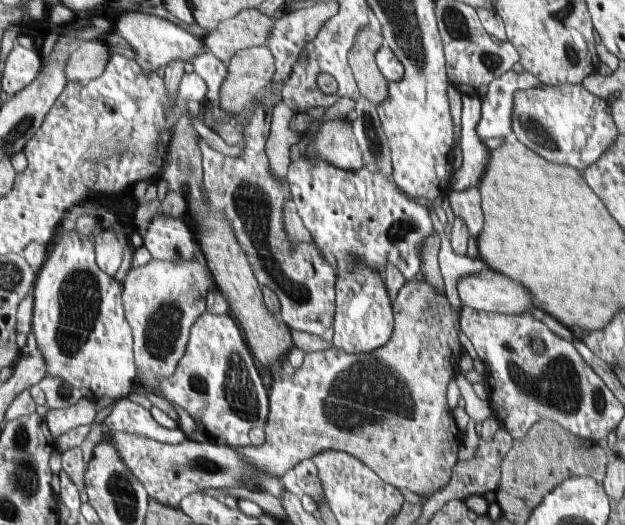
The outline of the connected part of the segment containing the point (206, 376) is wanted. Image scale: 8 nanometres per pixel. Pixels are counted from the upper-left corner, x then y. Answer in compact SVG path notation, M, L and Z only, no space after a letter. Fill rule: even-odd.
M206 311L190 329L186 355L179 369L162 379L163 398L180 406L194 418L212 444L229 447L253 444L250 432L267 421L267 393L261 368L250 352L241 327L231 314L215 316Z

